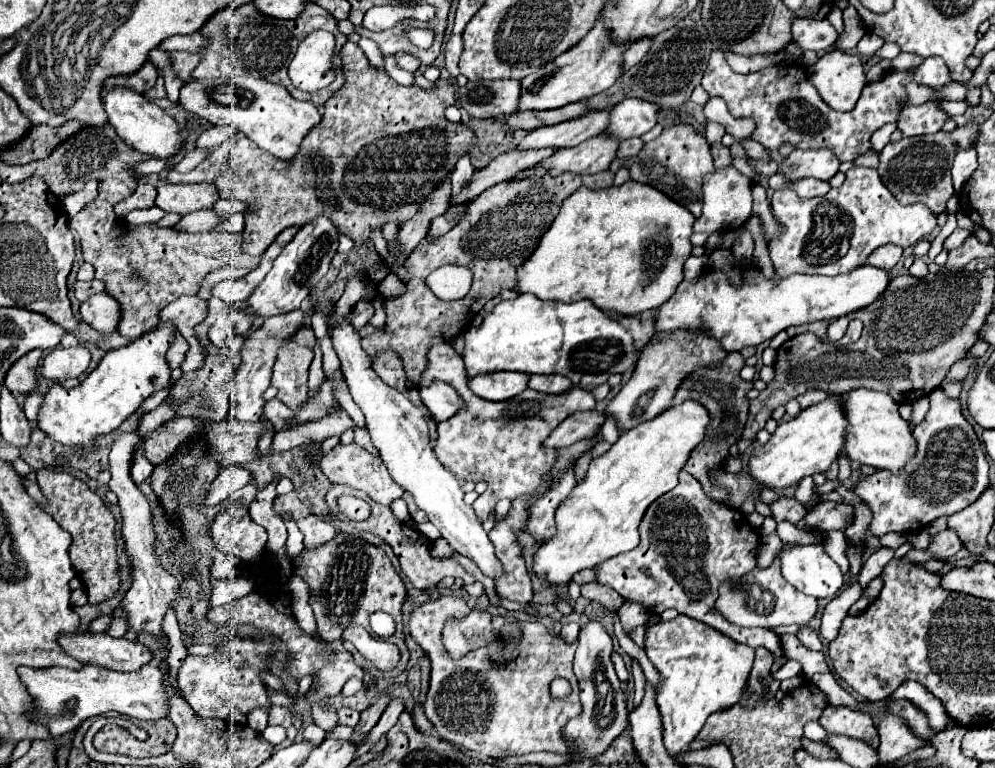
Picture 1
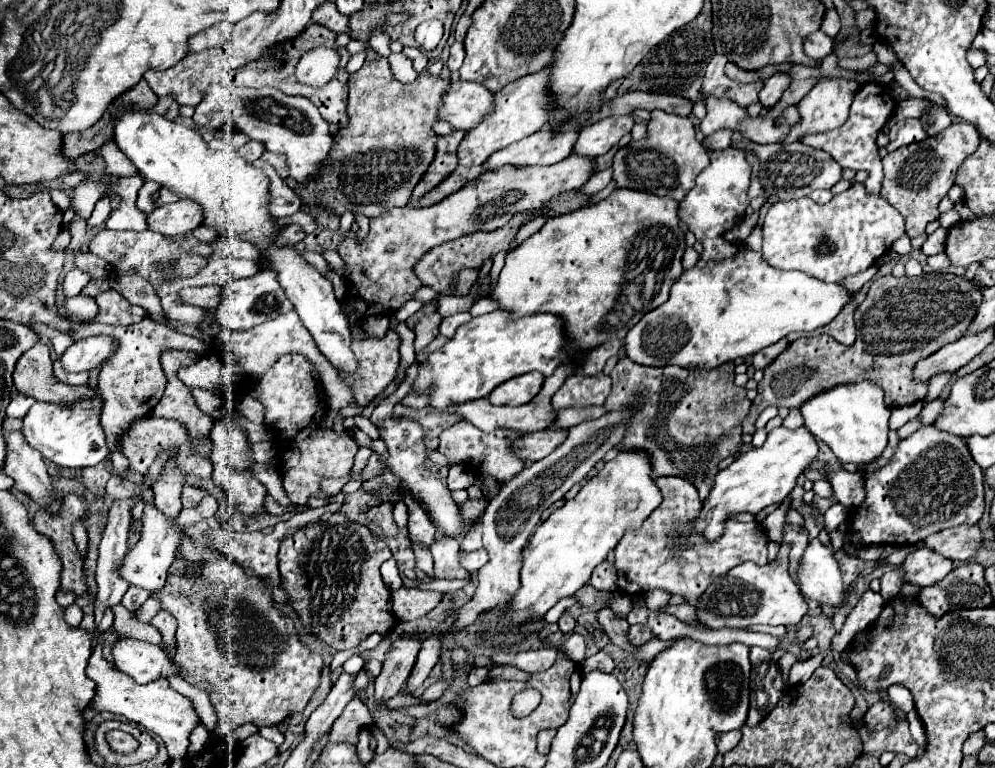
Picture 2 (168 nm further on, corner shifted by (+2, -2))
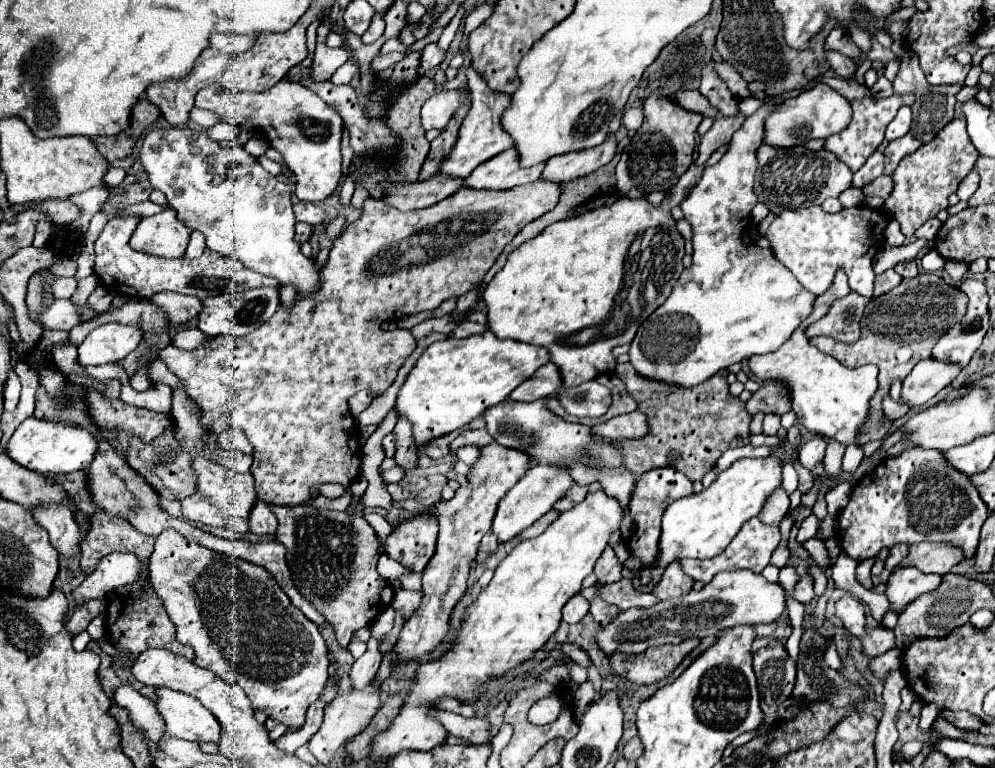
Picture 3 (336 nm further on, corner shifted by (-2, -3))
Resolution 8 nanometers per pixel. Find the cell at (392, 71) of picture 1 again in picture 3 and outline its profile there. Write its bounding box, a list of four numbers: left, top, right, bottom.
[363,13,385,43]

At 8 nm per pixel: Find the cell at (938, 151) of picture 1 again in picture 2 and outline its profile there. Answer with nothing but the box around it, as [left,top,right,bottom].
[881,122,979,238]

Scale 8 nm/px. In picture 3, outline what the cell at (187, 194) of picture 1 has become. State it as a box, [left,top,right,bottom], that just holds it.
[131,209,193,257]

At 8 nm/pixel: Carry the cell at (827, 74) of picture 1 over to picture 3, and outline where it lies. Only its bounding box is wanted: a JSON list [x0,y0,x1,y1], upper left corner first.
[763,83,851,147]

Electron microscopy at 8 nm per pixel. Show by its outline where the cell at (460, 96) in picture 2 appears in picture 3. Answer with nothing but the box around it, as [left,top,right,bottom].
[421,89,467,129]

